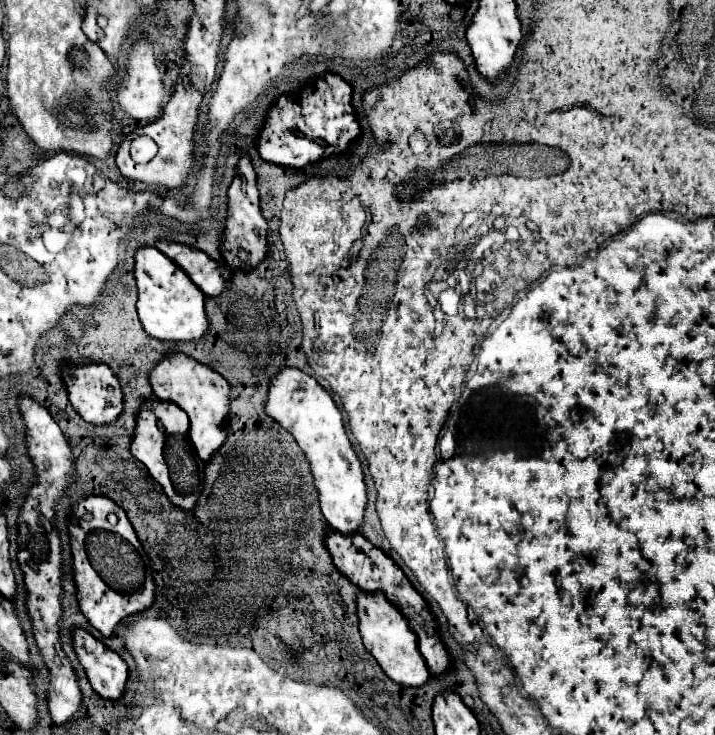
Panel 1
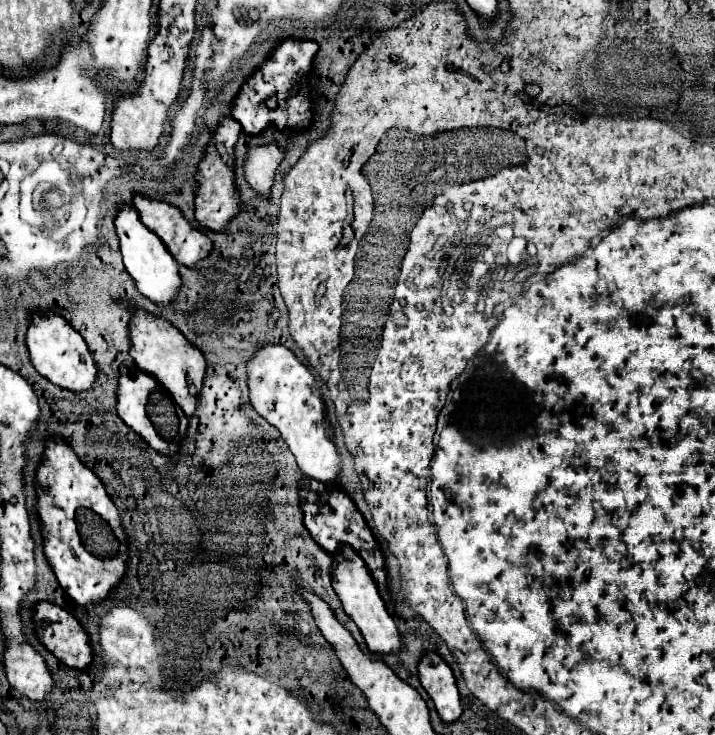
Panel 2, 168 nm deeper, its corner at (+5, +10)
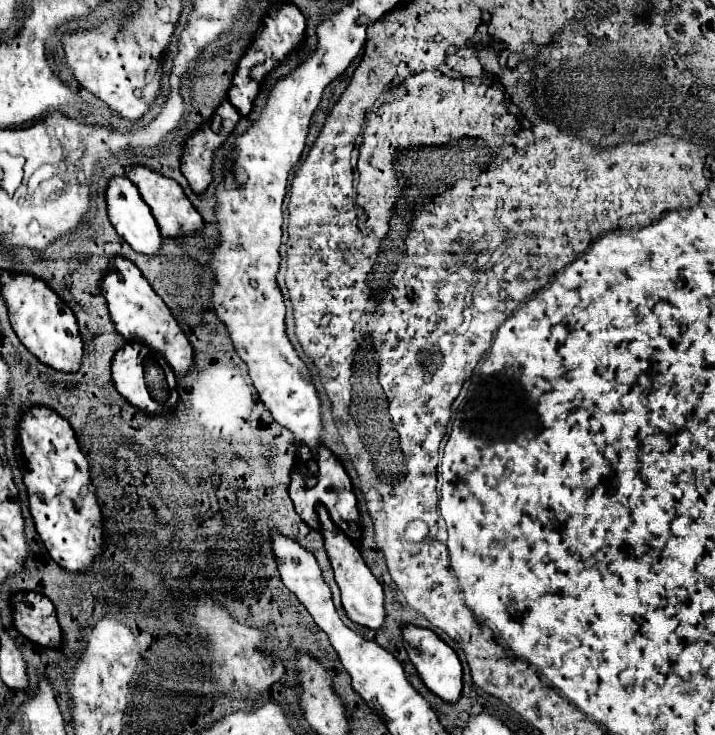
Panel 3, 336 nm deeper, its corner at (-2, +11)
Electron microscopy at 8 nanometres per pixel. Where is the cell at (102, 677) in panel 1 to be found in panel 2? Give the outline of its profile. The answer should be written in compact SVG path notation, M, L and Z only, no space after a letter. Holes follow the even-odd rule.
M40 602L34 608L36 632L42 644L66 666L76 670L88 670L94 662L94 650L90 636L82 624L56 604Z

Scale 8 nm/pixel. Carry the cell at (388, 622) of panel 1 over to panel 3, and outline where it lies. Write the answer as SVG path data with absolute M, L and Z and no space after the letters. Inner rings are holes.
M317 505L317 513L319 513L319 523L321 523L321 535L325 539L325 551L331 559L331 565L333 565L333 571L335 571L335 581L341 589L341 601L343 601L343 609L345 609L347 617L353 623L359 623L359 625L365 625L365 627L371 627L371 629L383 627L383 623L385 623L383 587L379 585L379 581L373 577L373 573L365 565L357 545L339 527L335 527L327 509L323 505Z

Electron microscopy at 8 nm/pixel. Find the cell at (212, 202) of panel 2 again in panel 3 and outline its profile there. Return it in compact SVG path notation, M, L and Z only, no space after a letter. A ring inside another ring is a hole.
M223 99L213 117L183 143L181 173L195 193L203 193L211 183L213 153L229 137L239 117L239 111L227 99Z

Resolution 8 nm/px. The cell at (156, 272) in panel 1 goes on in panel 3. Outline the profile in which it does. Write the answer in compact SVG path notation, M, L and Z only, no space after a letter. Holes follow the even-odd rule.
M123 175L123 177L111 177L105 189L105 201L107 201L107 215L115 231L139 253L155 255L161 247L161 233L157 227L157 221L153 221L153 215L147 207L147 203L141 199L135 185Z

